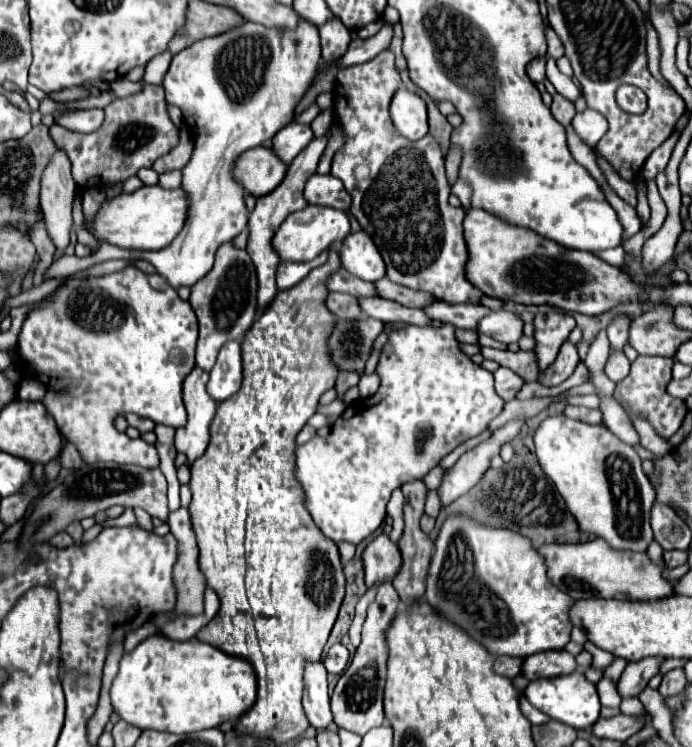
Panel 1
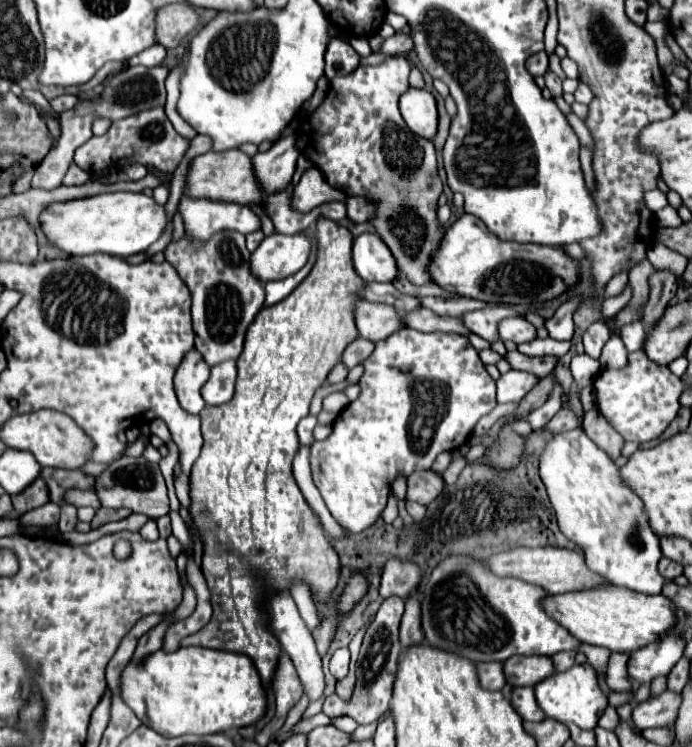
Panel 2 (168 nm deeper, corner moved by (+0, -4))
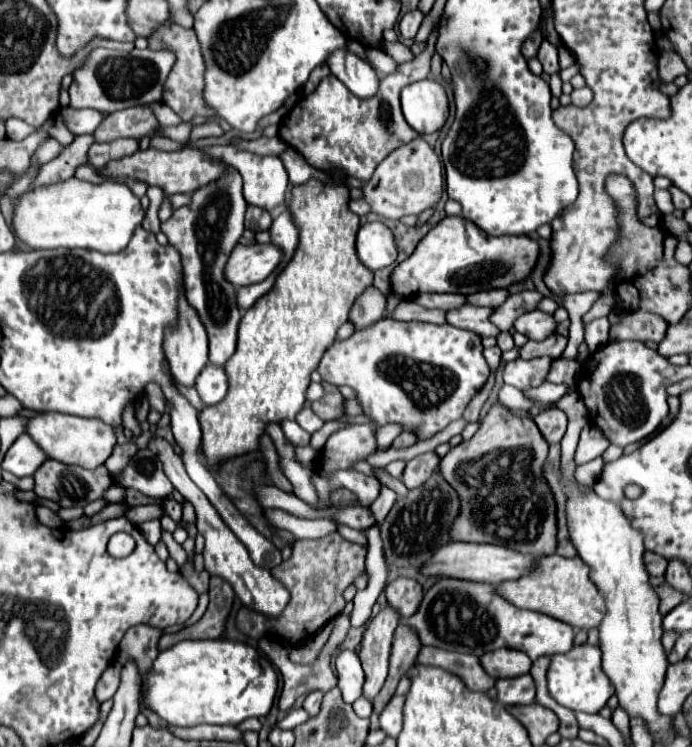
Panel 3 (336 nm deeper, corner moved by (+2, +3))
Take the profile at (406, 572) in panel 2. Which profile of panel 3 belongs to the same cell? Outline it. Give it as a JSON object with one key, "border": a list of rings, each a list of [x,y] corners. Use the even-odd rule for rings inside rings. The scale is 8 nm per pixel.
{"border":[[[398,576],[386,586],[384,594],[388,602],[396,606],[404,618],[410,618],[418,610],[418,604],[422,598],[422,586],[414,578]]]}

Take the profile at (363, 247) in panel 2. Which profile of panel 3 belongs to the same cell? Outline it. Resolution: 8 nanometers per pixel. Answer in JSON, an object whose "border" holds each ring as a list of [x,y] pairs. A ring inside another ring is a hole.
{"border":[[[382,222],[360,226],[356,238],[356,252],[360,262],[372,272],[396,262],[396,244],[392,232]]]}

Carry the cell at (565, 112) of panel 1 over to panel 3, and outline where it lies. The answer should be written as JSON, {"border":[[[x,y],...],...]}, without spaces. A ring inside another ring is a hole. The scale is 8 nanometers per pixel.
{"border":[[[548,40],[542,42],[542,46],[538,50],[538,60],[542,62],[544,72],[550,74],[550,76],[560,70],[560,66],[558,66],[558,52],[556,52],[556,48]]]}

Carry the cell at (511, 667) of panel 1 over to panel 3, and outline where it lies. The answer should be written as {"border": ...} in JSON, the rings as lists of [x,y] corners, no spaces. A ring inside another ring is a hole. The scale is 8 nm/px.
{"border":[[[422,646],[418,654],[418,662],[432,664],[432,666],[444,666],[446,670],[452,670],[452,674],[460,676],[462,682],[476,692],[488,692],[496,678],[492,678],[480,664],[478,656],[472,654],[460,654],[460,652],[448,652],[448,650],[436,650],[434,646]]]}

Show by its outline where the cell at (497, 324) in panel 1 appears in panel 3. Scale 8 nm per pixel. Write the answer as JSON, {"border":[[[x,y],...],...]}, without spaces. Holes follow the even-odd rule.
{"border":[[[532,310],[532,312],[526,312],[520,318],[516,318],[514,328],[516,328],[516,332],[528,336],[530,340],[544,340],[554,332],[556,322],[554,322],[552,314]]]}

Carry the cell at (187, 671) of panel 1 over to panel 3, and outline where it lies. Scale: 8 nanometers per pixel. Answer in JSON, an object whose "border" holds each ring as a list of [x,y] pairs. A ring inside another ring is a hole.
{"border":[[[182,640],[162,650],[142,678],[142,704],[170,726],[230,724],[266,716],[272,708],[278,676],[268,658],[236,640]]]}

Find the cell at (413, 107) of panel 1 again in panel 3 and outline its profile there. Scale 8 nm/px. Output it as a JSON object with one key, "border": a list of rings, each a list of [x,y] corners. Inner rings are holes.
{"border":[[[420,80],[402,90],[402,112],[418,134],[440,130],[448,118],[448,96],[436,80]]]}

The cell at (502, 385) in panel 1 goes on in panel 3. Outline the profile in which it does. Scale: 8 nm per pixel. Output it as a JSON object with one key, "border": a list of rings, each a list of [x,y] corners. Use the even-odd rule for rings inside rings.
{"border":[[[516,358],[502,368],[504,382],[518,390],[536,388],[544,382],[544,378],[550,370],[550,362],[552,362],[550,358],[536,358],[536,360]]]}

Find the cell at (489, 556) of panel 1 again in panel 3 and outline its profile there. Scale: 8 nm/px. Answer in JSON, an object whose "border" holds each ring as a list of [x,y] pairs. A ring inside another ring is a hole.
{"border":[[[438,578],[426,592],[418,612],[406,620],[416,630],[424,646],[436,646],[450,652],[484,656],[500,648],[526,652],[532,660],[538,656],[554,656],[572,650],[574,628],[540,612],[516,608],[498,594],[498,586],[486,582],[470,582],[458,578]]]}

